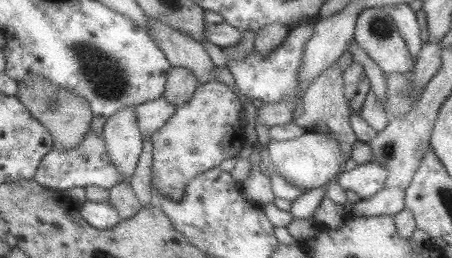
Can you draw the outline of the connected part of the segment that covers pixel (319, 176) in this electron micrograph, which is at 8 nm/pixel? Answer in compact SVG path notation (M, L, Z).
M311 131L289 141L271 140L268 149L271 153L271 161L275 171L279 171L287 181L291 181L295 187L301 189L301 193L321 189L325 183L333 178L341 164L339 145L332 135L324 136Z

